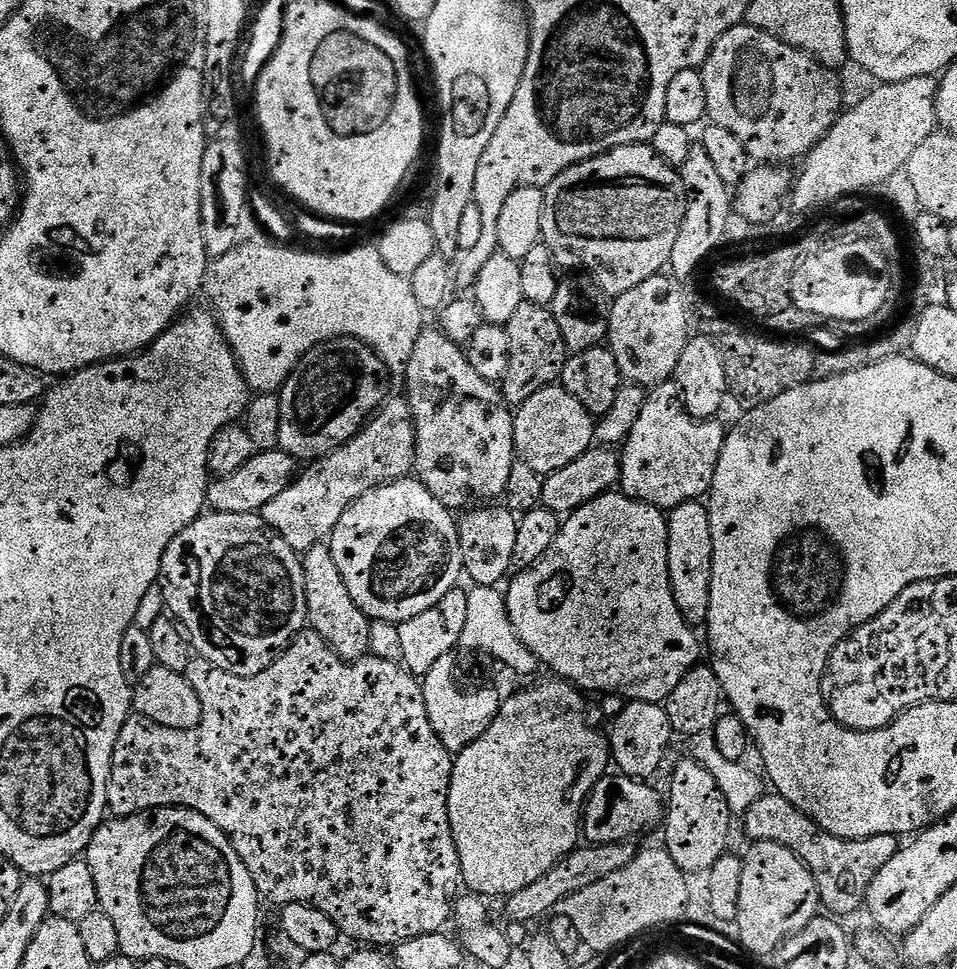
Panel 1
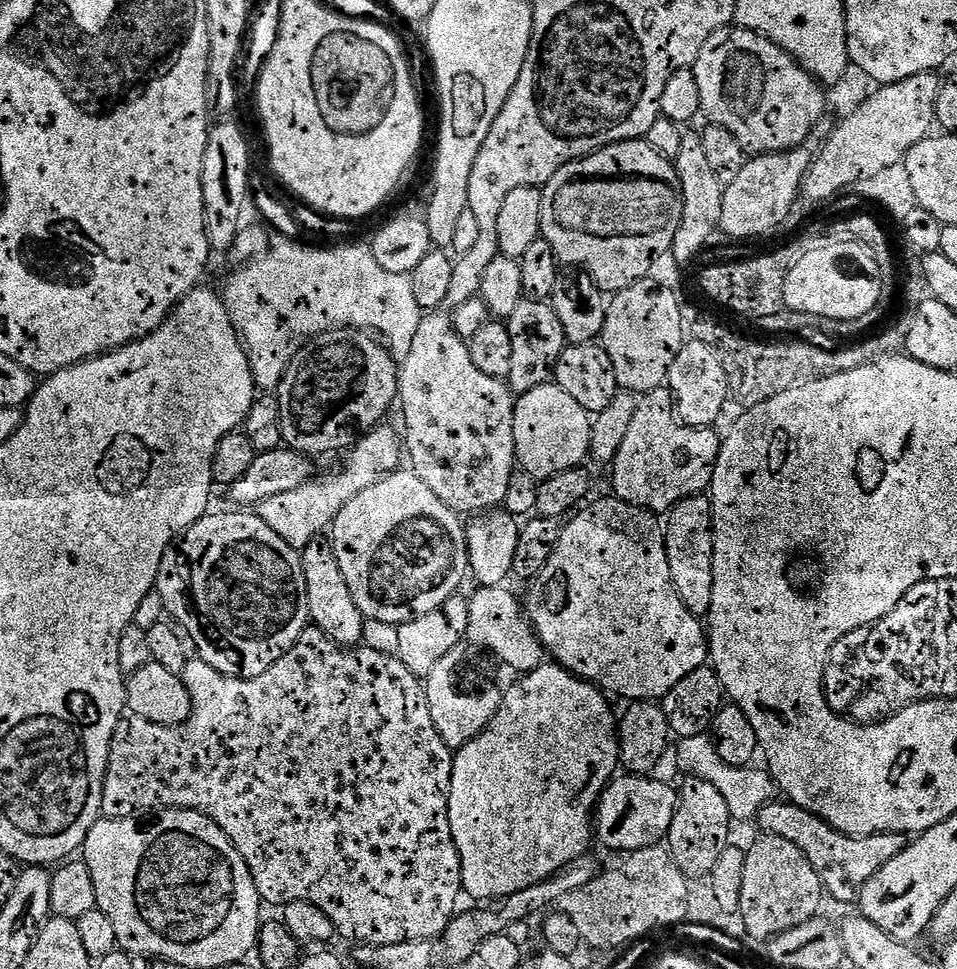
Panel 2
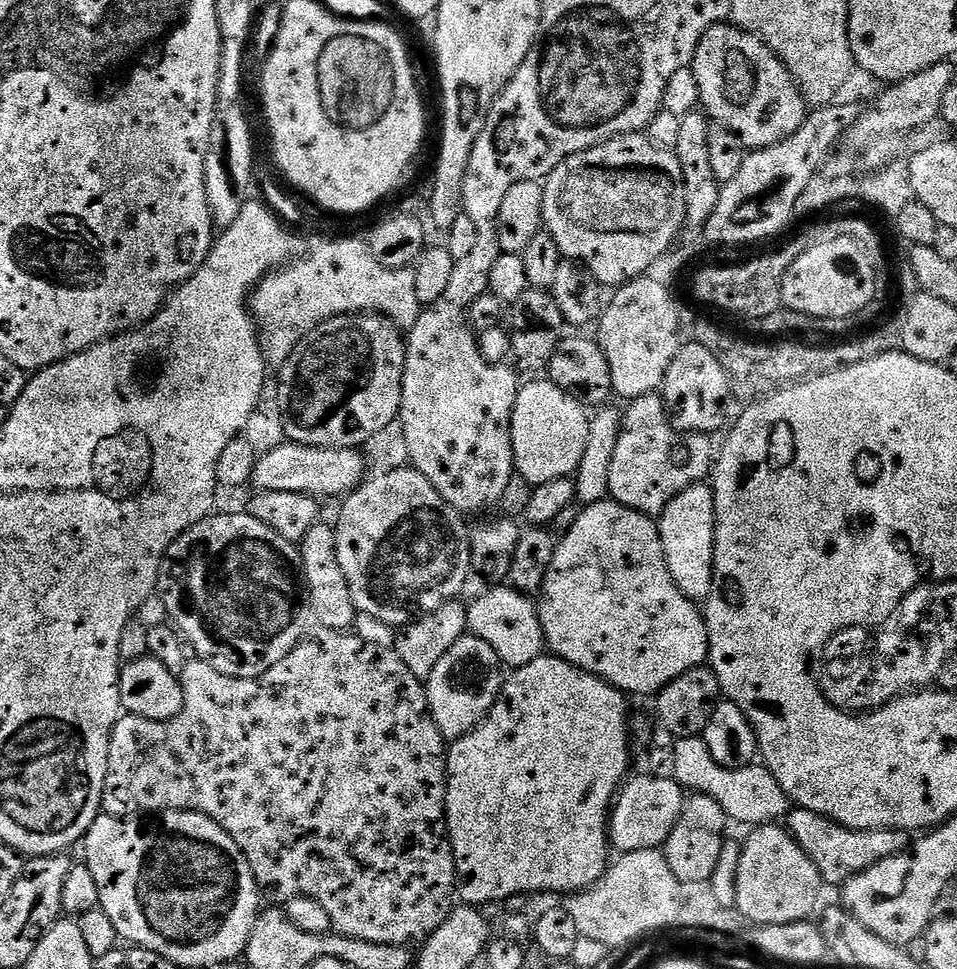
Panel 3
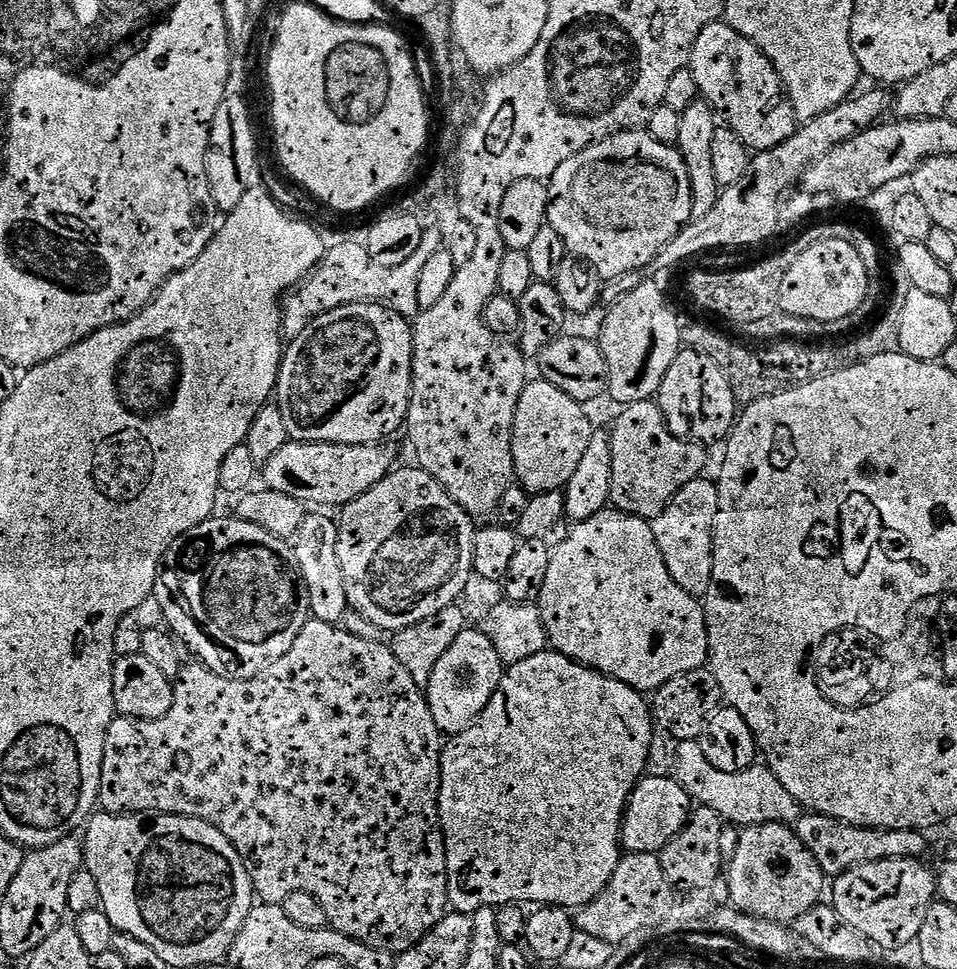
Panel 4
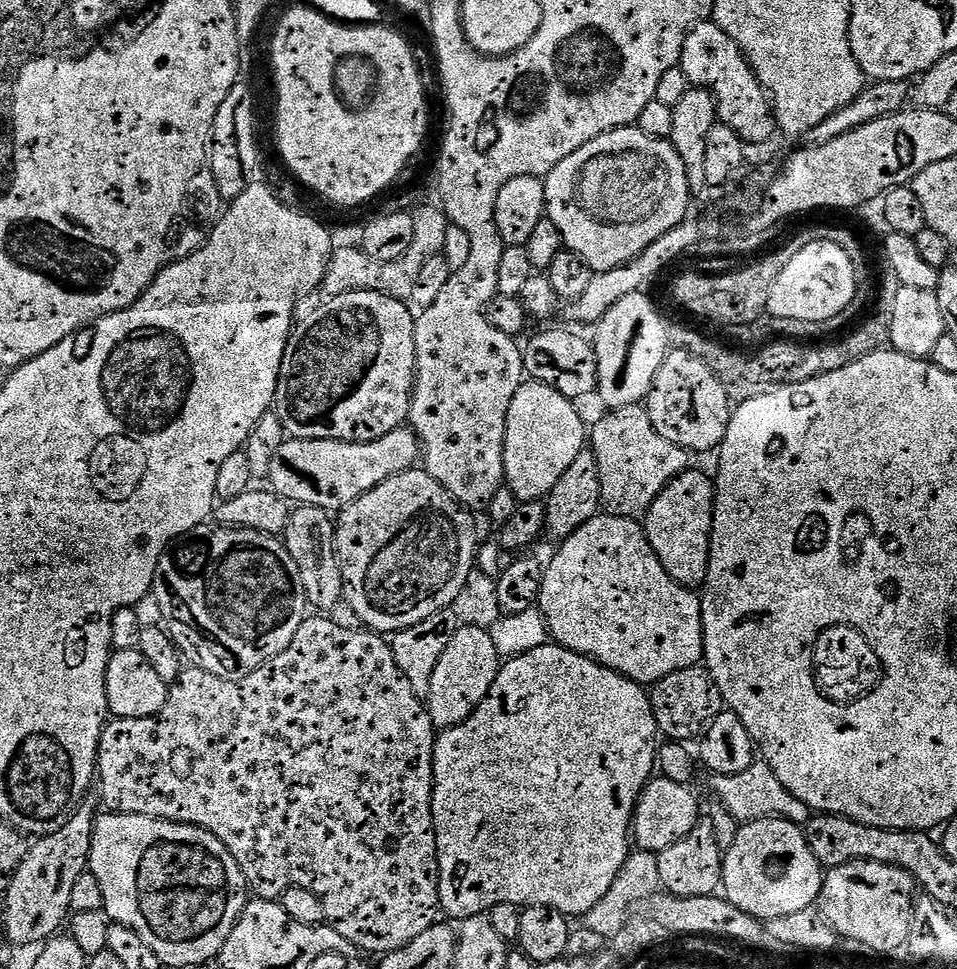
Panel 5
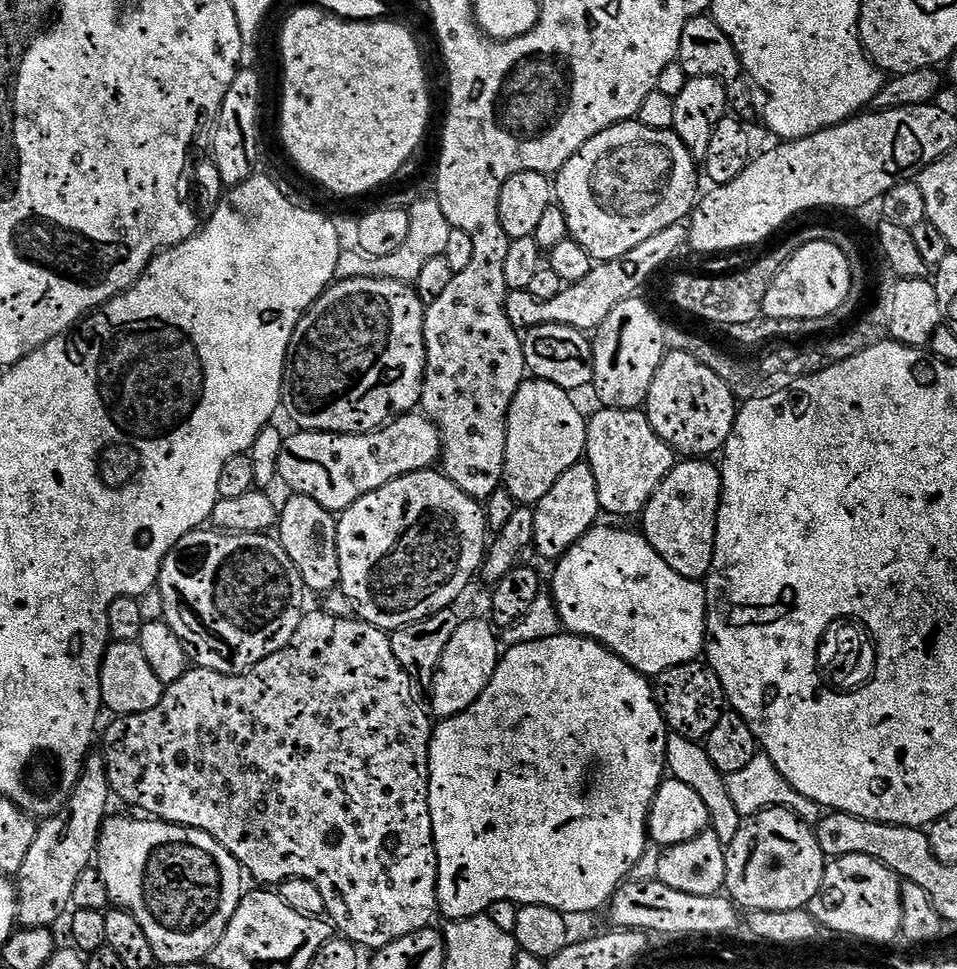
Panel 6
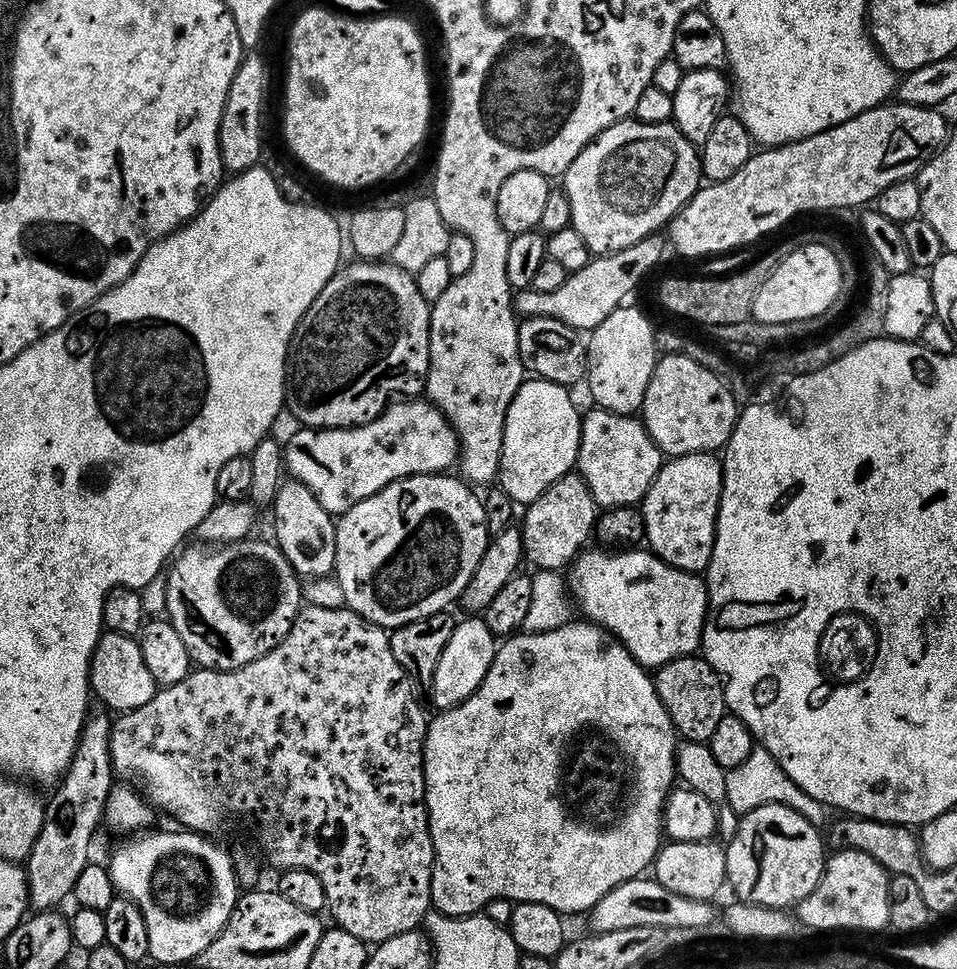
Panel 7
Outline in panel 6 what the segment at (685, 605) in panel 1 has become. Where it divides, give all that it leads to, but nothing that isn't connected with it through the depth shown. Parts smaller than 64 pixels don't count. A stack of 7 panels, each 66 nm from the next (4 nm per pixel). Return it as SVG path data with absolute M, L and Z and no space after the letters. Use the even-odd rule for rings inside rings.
M684 458L658 486L644 507L642 534L658 550L662 562L670 570L678 570L682 578L703 581L712 569L716 545L716 523L720 509L720 492L724 483L720 468L704 458Z

